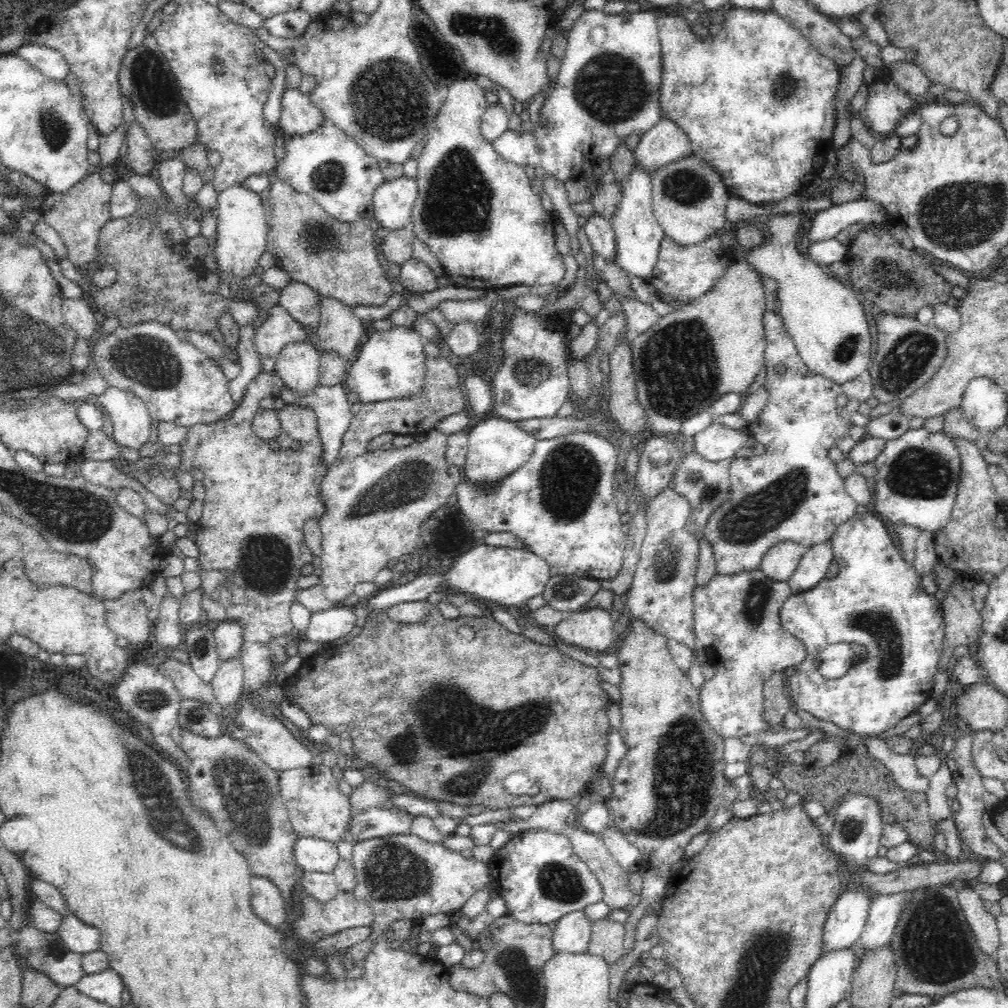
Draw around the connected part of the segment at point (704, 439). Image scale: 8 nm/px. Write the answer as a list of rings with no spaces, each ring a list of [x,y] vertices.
[[[715,419],[708,429],[694,437],[694,451],[710,462],[718,462],[736,456],[736,452],[746,445],[750,437],[747,429],[728,429]]]

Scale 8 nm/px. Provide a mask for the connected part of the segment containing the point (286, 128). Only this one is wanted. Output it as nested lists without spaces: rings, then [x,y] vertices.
[[[285,88],[277,127],[279,134],[288,138],[293,134],[309,133],[316,130],[323,120],[323,112],[300,89]]]

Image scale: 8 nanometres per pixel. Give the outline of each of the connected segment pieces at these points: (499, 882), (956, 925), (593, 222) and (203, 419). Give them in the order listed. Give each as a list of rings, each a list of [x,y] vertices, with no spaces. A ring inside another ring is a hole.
[[[528,829],[510,836],[507,844],[487,859],[491,886],[504,898],[506,915],[524,924],[554,923],[560,918],[603,900],[603,888],[588,865],[574,853],[566,835]]]
[[[950,882],[912,890],[912,898],[908,900],[906,910],[896,926],[896,934],[892,938],[892,950],[896,954],[896,964],[898,964],[895,988],[906,994],[923,994],[938,1001],[946,994],[964,990],[965,987],[997,987],[1002,979],[996,961],[982,952],[977,945],[976,937],[959,903],[956,889]]]
[[[595,214],[587,218],[584,226],[594,252],[610,261],[616,254],[615,234],[611,221],[611,219]]]
[[[144,322],[128,327],[120,326],[114,334],[96,340],[90,348],[94,368],[102,372],[101,377],[104,381],[109,386],[134,393],[141,398],[148,407],[154,424],[158,421],[175,422],[178,426],[190,429],[196,424],[218,422],[235,409],[234,399],[229,391],[229,381],[225,378],[220,364],[181,338],[180,334],[169,325],[160,322]]]

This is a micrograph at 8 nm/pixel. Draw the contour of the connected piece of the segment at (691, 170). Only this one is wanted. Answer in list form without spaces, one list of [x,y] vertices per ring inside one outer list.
[[[693,152],[684,158],[661,166],[652,173],[652,206],[656,220],[665,234],[676,244],[682,246],[698,244],[706,238],[717,235],[720,230],[729,226],[726,220],[726,204],[730,197],[728,187],[720,180],[720,173]]]

